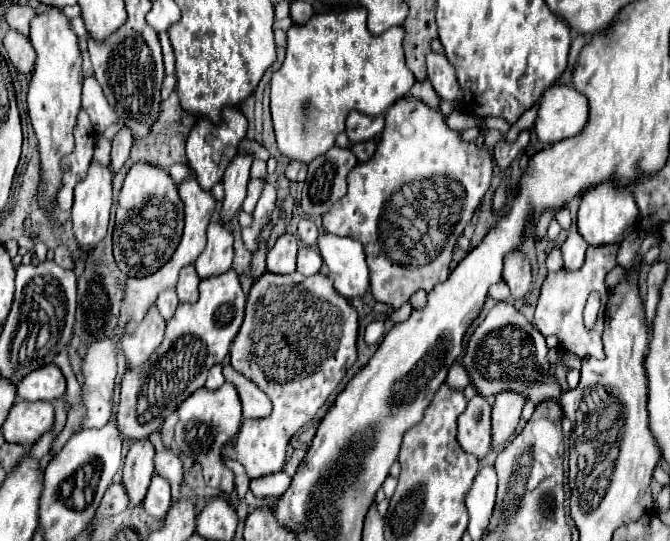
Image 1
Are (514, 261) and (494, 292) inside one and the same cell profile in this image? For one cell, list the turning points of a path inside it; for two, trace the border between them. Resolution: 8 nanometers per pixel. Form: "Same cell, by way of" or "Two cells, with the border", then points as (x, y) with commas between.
Two cells, with the border (503, 280), (504, 282), (506, 282), (506, 284), (508, 284), (508, 288), (510, 289), (510, 300)

